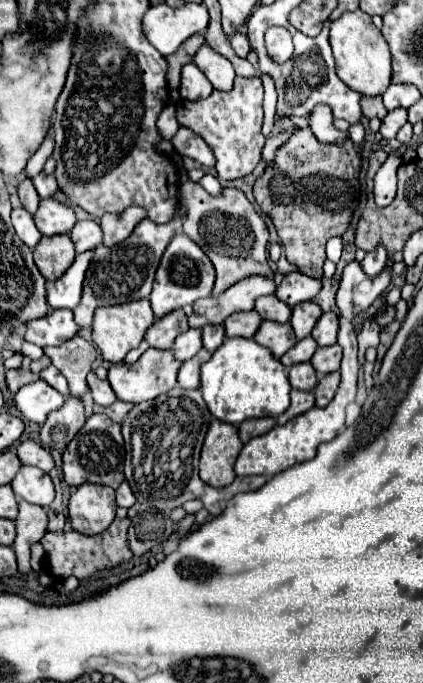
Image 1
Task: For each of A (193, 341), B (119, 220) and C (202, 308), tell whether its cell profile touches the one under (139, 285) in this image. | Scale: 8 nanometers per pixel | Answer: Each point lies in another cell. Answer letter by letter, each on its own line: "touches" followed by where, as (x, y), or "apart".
A: apart
B: touches (126, 237)
C: apart

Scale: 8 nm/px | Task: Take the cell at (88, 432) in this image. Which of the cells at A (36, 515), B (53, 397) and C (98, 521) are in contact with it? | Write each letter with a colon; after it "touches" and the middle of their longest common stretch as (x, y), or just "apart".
A: apart
B: apart
C: touches (95, 483)

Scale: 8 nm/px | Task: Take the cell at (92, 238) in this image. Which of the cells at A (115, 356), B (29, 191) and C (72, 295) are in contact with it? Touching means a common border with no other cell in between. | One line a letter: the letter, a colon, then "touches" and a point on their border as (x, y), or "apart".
A: apart
B: apart
C: touches (85, 251)

